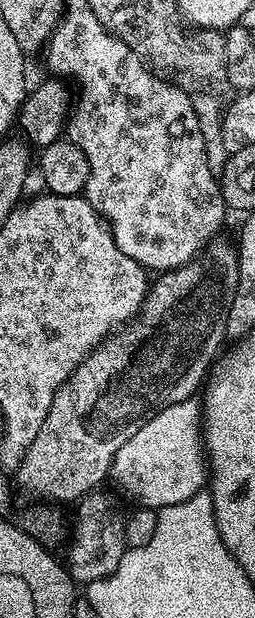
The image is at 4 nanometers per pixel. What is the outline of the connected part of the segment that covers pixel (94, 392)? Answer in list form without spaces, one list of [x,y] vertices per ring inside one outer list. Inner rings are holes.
[[[217,245],[213,246],[213,249],[215,248],[214,254],[206,251],[197,257],[193,257],[189,263],[181,265],[179,269],[168,269],[159,272],[155,276],[158,278],[155,281],[153,278],[152,284],[147,288],[146,298],[138,316],[133,321],[115,329],[110,336],[104,338],[81,361],[76,367],[76,371],[72,371],[70,378],[56,390],[48,415],[44,419],[44,423],[40,423],[40,431],[36,431],[36,439],[32,439],[24,459],[18,464],[16,470],[16,476],[18,476],[18,481],[22,484],[24,492],[31,493],[34,497],[43,497],[46,500],[43,502],[46,503],[58,503],[54,501],[71,501],[71,503],[74,503],[85,497],[86,494],[95,492],[101,486],[98,484],[102,480],[105,482],[109,478],[110,465],[114,461],[116,451],[120,451],[120,447],[124,447],[124,443],[128,443],[128,439],[132,439],[132,435],[136,435],[136,431],[140,431],[140,427],[144,427],[144,423],[148,423],[148,419],[152,419],[152,415],[164,411],[164,407],[168,407],[172,403],[186,401],[189,397],[195,396],[199,392],[200,386],[207,380],[208,374],[211,372],[212,366],[215,364],[216,358],[223,348],[223,346],[221,347],[222,341],[225,342],[227,340],[226,320],[228,319],[228,311],[232,307],[232,299],[236,295],[236,287],[238,286],[237,248],[230,246],[229,249],[226,245]]]

